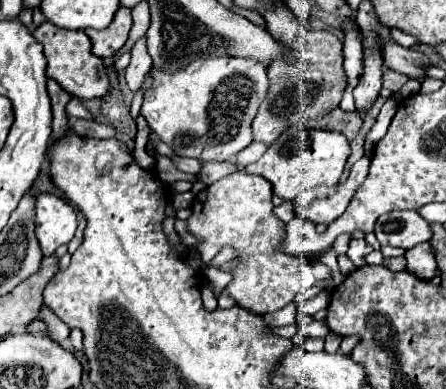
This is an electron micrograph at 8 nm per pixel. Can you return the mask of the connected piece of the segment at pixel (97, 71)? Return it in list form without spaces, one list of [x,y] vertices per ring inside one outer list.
[[[43,22],[35,28],[33,36],[43,44],[43,52],[47,56],[47,76],[59,82],[65,92],[77,98],[101,98],[107,94],[109,78],[105,78],[103,60],[91,52],[89,36],[83,30],[61,30],[51,22]]]

